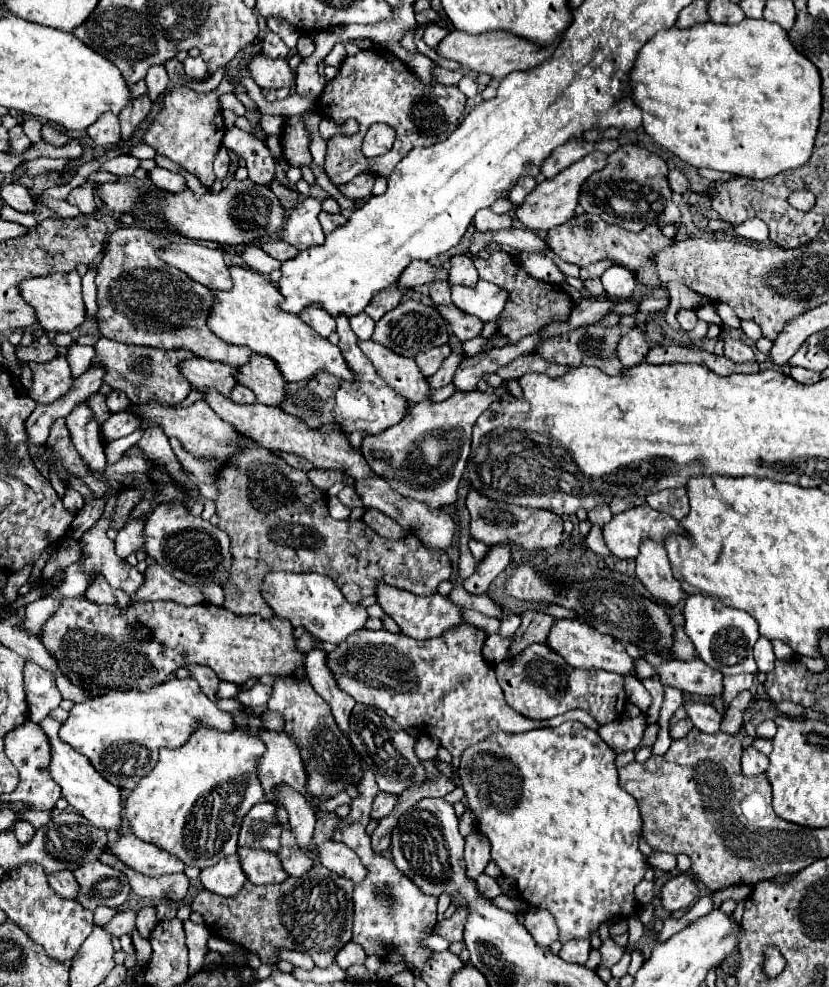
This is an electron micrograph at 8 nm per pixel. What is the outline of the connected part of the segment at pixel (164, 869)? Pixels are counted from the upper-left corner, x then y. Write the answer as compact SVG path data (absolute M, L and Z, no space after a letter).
M123 829L119 833L119 839L107 845L107 851L113 853L127 867L147 877L159 877L165 873L181 873L185 869L185 865L177 857L157 849L155 845L149 845L137 839L131 831L123 833Z

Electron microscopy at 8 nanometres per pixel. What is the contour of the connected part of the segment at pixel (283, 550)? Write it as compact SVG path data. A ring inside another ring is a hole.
M245 445L243 453L239 457L231 457L227 461L227 469L219 473L219 497L215 503L215 513L219 515L219 529L229 533L231 537L231 577L227 585L223 585L225 591L225 603L223 607L235 615L261 615L263 619L273 617L273 611L261 597L261 583L265 573L269 571L289 571L289 573L321 573L331 577L339 589L343 589L343 597L347 601L357 603L369 595L375 593L377 581L383 581L387 585L411 591L415 595L433 595L437 591L437 585L445 579L453 577L453 565L445 551L429 549L425 547L419 537L405 537L399 541L383 539L375 531L367 527L365 521L337 521L329 515L325 493L317 489L307 473L291 469L283 457L275 455L273 451L267 451L263 447Z

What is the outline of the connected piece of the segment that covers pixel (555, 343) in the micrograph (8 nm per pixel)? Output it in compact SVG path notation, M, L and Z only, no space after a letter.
M599 323L581 325L579 329L575 329L571 333L563 333L559 337L543 337L539 341L539 345L535 347L535 353L551 363L559 363L559 365L567 365L567 367L589 365L589 367L597 367L609 375L619 375L623 369L623 365L619 363L619 359L615 355L619 339L621 339L619 325L615 325L615 327L605 327Z

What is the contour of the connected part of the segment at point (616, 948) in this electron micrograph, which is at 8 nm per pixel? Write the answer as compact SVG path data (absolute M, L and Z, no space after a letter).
M609 937L609 939L605 939L605 941L601 943L601 949L599 949L599 951L601 951L601 957L603 957L603 959L601 959L601 965L609 969L609 967L613 967L613 965L621 959L621 955L625 953L625 947L617 945L617 943Z

